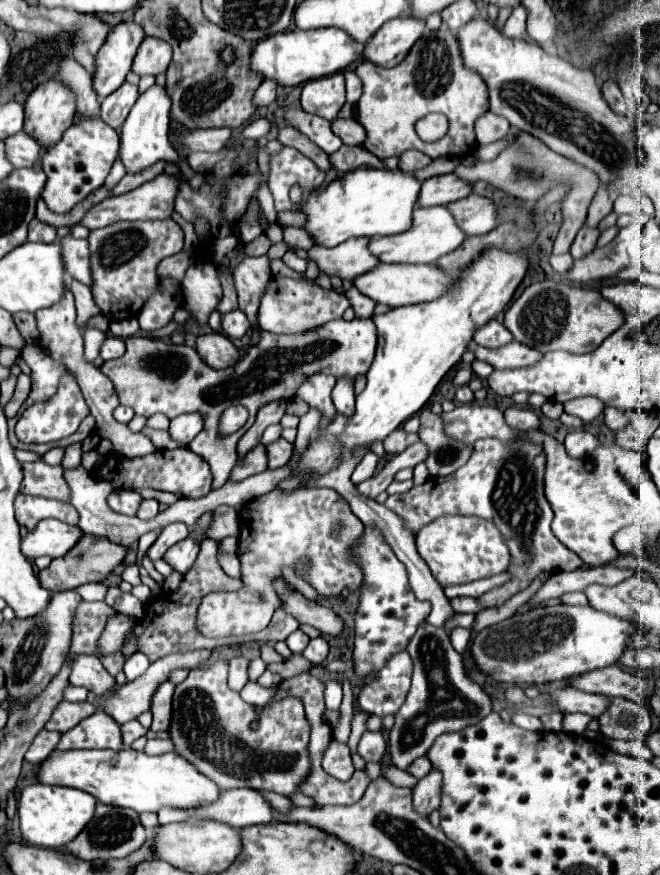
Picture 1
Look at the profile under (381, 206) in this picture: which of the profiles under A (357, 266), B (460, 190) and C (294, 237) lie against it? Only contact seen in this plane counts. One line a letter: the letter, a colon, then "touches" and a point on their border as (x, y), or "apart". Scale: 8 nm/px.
A: touches (341, 242)
B: touches (419, 193)
C: touches (309, 235)

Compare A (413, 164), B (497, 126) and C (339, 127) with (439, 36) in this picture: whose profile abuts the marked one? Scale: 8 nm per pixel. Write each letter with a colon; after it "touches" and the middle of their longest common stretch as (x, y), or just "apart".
A: touches (417, 150)
B: touches (474, 128)
C: touches (362, 127)

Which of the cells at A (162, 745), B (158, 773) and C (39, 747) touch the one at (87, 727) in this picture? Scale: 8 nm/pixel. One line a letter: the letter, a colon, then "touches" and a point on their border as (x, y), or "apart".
A: apart
B: touches (90, 749)
C: touches (58, 742)

